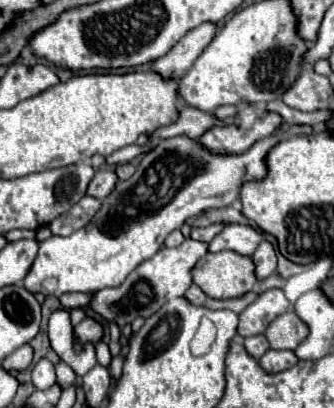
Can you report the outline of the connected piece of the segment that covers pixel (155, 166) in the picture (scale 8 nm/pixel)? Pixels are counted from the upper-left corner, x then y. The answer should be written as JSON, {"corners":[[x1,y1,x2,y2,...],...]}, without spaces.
{"corners":[[307,125,283,127,277,137,275,135,265,137,263,141,257,141,247,153,227,155,227,157,219,157,219,155,203,149,203,145,191,141,189,137,171,137,167,141,157,141,155,151,147,153,141,159,133,177,127,181,119,181,115,185,113,193,109,193,101,201,103,203,101,209,93,215,93,219,89,221,87,227,77,229,69,237,49,237,49,239,41,241,37,259,35,259,31,271,27,273,27,277,23,279,23,287,29,289,31,293,43,293,43,295,55,295,55,297,61,297,63,293,75,293,75,291,91,293,91,291,99,291,103,287,119,287,125,281,125,277,139,263,151,259,161,249,165,237,171,231,179,229,189,217,199,215,201,211,207,211,207,209,231,205,239,197,239,189,245,181,263,179,267,175,265,155,277,141,287,139,291,135,303,135,303,133,311,133,311,127,307,127]]}

